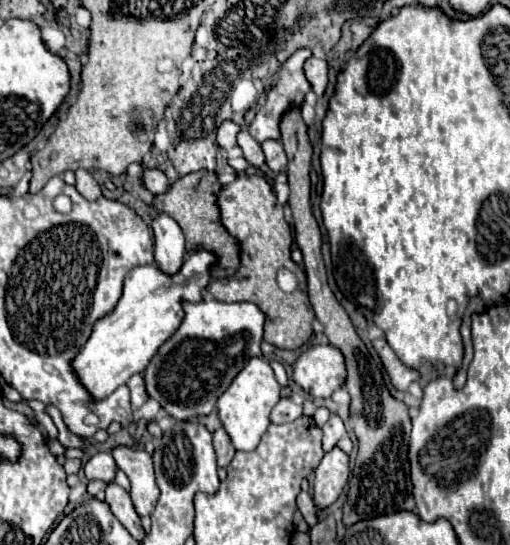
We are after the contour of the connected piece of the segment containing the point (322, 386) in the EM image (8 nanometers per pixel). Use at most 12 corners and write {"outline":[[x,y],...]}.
{"outline":[[331,344],[297,358],[293,380],[313,398],[345,386],[345,356]]}

